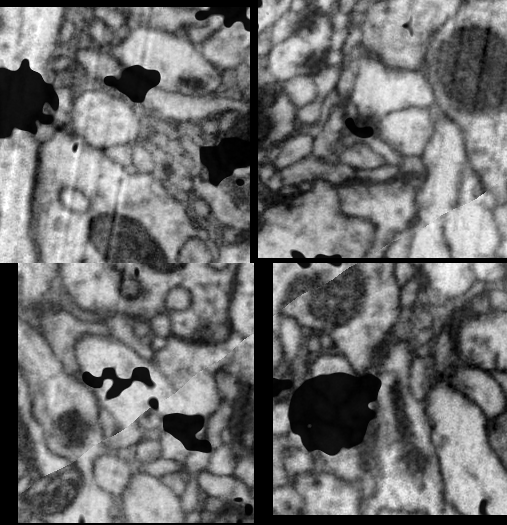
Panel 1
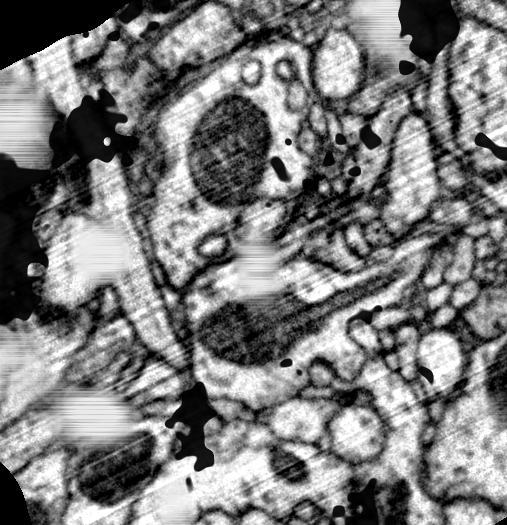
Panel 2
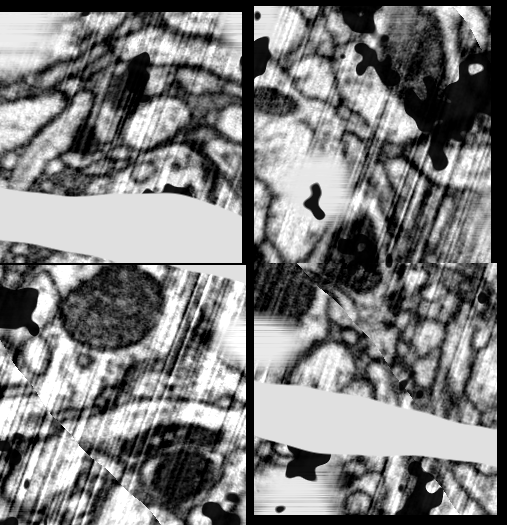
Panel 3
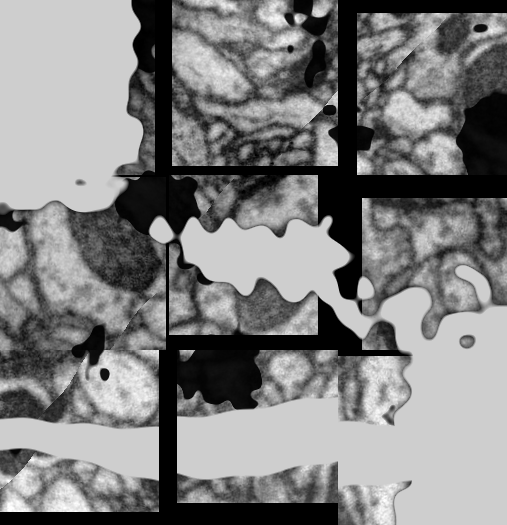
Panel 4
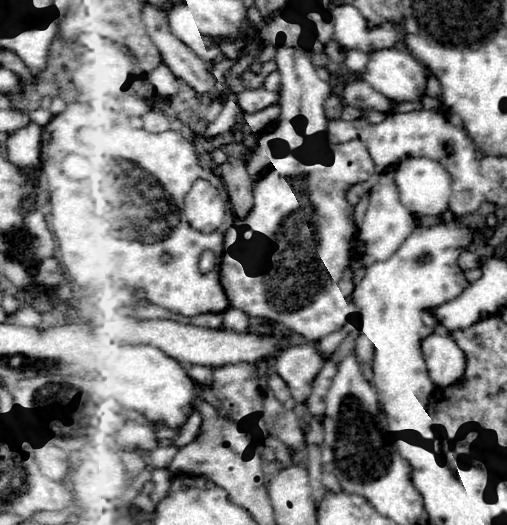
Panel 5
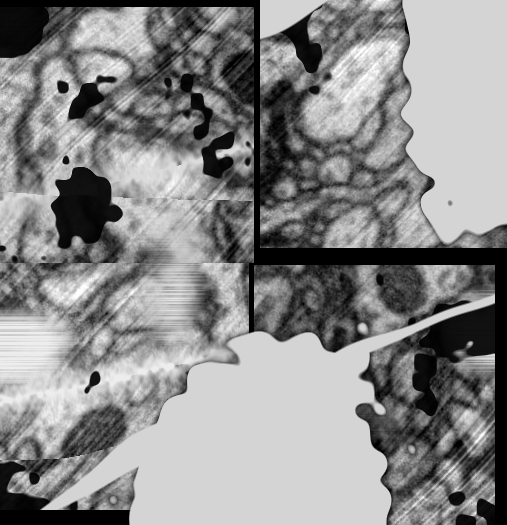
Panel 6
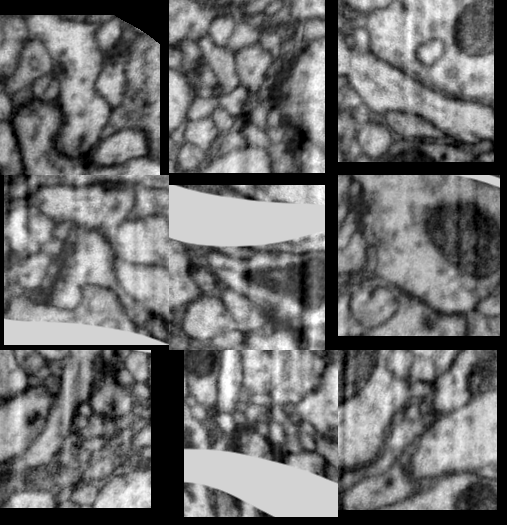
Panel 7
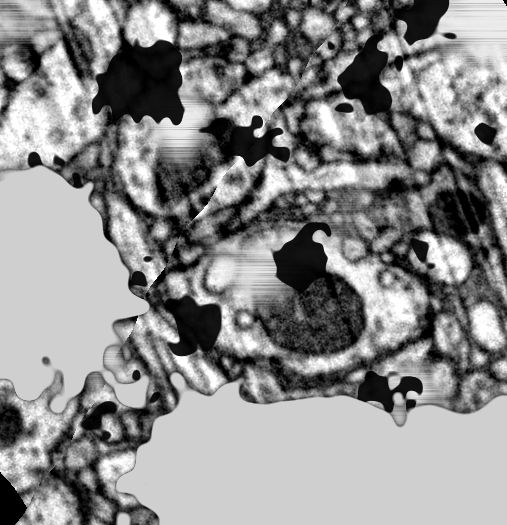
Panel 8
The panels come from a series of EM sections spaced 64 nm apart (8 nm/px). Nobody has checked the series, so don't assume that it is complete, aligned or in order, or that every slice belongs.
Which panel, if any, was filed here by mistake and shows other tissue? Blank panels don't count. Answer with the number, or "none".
none

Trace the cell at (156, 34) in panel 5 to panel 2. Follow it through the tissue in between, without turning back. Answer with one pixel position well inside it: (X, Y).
(372, 155)

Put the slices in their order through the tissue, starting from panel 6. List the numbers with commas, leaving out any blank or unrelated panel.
6, 1, 7, 4, 5, 2, 3, 8

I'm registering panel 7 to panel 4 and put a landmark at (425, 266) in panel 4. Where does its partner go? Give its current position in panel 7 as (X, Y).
(122, 273)

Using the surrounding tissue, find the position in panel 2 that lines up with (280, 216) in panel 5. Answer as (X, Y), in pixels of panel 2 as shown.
(284, 292)

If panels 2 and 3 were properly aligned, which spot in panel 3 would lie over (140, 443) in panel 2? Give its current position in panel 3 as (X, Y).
(364, 223)

